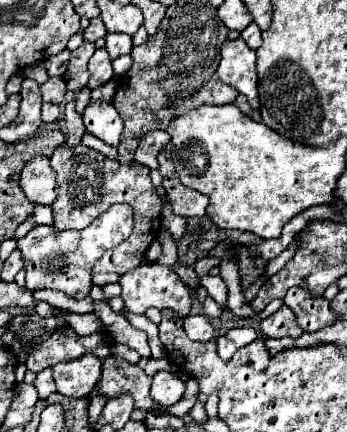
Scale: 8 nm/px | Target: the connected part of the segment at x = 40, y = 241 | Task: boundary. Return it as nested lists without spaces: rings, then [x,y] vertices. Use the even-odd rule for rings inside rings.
[[[114,204],[102,212],[88,228],[84,230],[56,230],[54,226],[34,226],[22,240],[18,240],[18,250],[24,254],[26,266],[26,288],[50,288],[60,290],[66,296],[82,300],[92,288],[92,266],[94,262],[120,242],[124,242],[132,232],[134,220],[132,210],[126,204]]]

